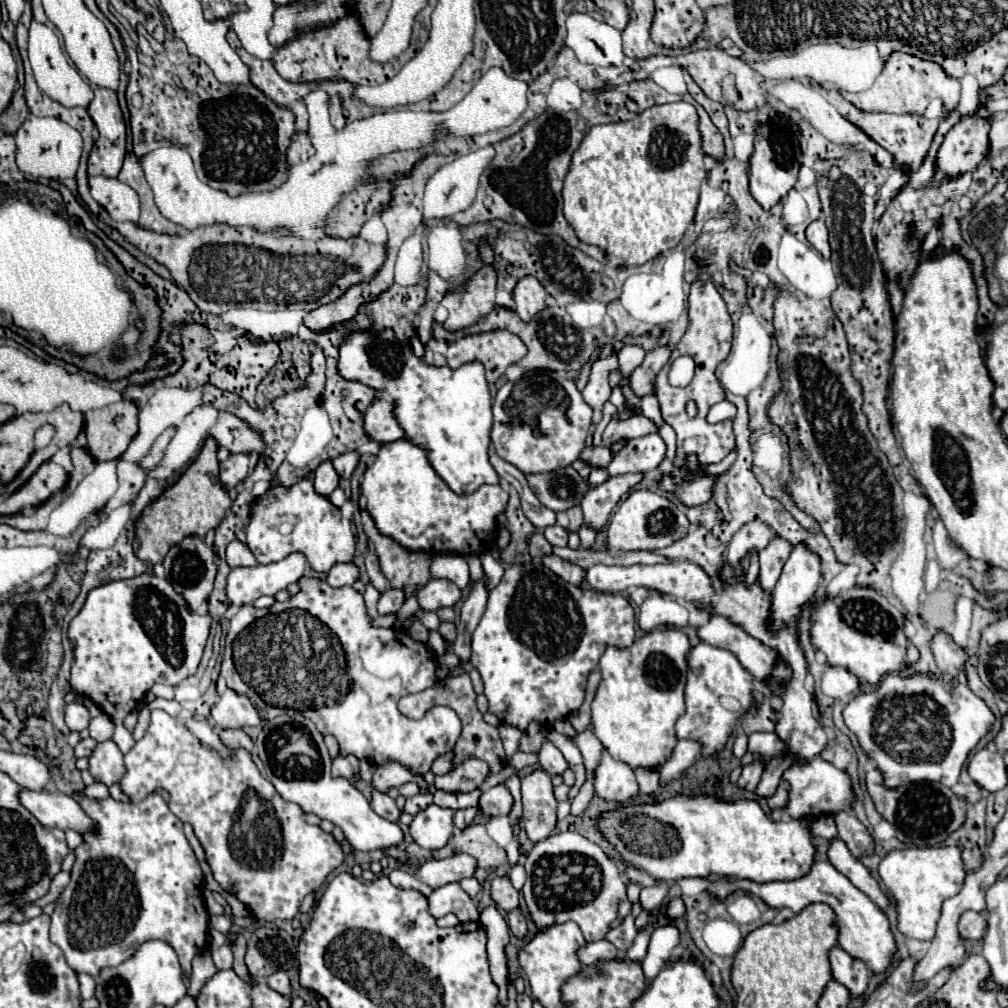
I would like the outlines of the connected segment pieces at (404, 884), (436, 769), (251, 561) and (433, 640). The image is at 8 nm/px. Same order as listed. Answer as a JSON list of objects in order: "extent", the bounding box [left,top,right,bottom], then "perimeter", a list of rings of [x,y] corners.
[{"extent":[389,868,431,896],"perimeter":[[[395,868],[395,870],[389,874],[389,880],[391,880],[395,886],[399,886],[399,888],[413,888],[413,890],[419,890],[421,894],[425,894],[425,896],[431,894],[431,888],[429,888],[427,884],[423,884],[417,876],[409,874],[409,872],[403,870],[403,868]]]},{"extent":[431,750,454,775],"perimeter":[[[453,750],[448,751],[444,755],[438,757],[432,764],[431,771],[434,775],[447,773],[452,768],[452,759],[454,757]]]},{"extent":[227,540,257,568],"perimeter":[[[233,540],[229,546],[227,546],[227,564],[231,568],[237,568],[237,566],[255,566],[257,560],[255,556],[251,554],[251,550],[247,548],[247,544],[239,542],[239,540]]]},{"extent":[429,630,451,656],"perimeter":[[[433,630],[433,632],[429,632],[429,648],[435,652],[435,656],[445,656],[445,652],[447,652],[447,648],[451,646],[437,630]]]}]

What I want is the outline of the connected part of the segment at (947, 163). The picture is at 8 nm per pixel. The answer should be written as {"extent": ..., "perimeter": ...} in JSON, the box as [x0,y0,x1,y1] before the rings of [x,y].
{"extent":[937,112,989,176],"perimeter":[[[977,112],[961,118],[947,134],[937,154],[937,168],[947,176],[975,170],[989,154],[989,120]]]}

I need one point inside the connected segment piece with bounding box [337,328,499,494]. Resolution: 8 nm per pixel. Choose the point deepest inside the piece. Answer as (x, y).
(447, 412)

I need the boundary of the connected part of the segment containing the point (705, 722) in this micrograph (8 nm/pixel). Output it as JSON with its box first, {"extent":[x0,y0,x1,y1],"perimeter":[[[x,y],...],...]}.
{"extent":[675,642,753,756],"perimeter":[[[705,642],[693,646],[687,654],[687,686],[685,686],[685,702],[687,710],[675,724],[675,736],[679,740],[693,738],[703,744],[703,756],[719,752],[731,728],[739,722],[739,718],[751,708],[753,702],[753,676],[741,666],[741,662],[727,650],[709,646]]]}

